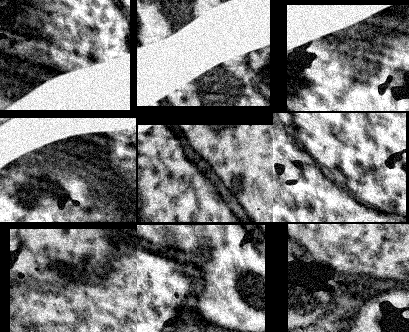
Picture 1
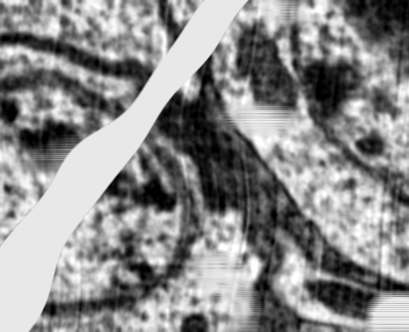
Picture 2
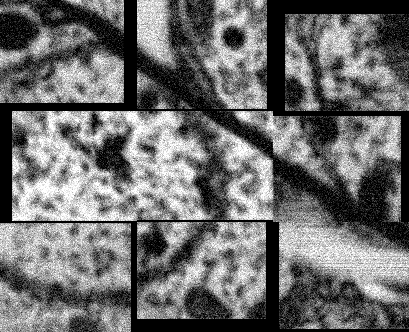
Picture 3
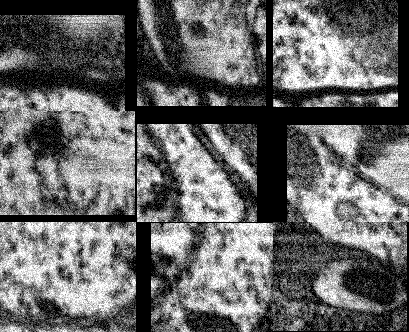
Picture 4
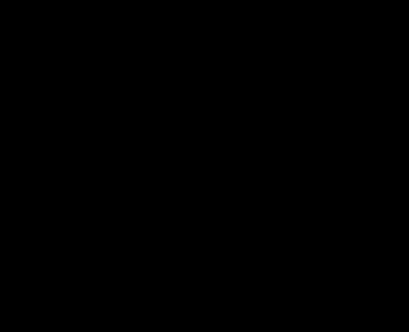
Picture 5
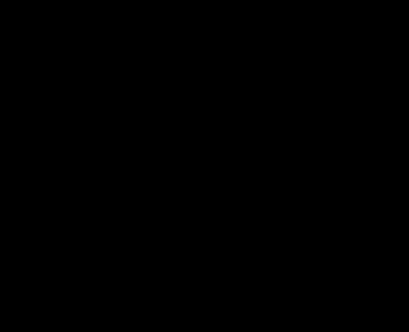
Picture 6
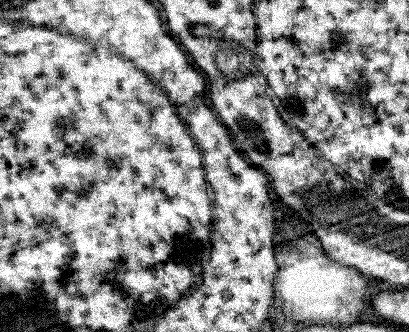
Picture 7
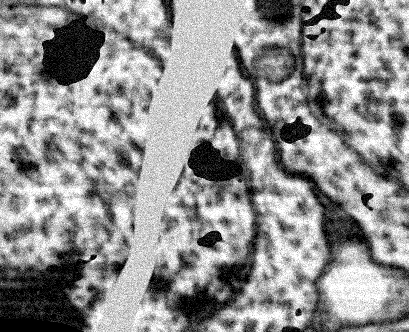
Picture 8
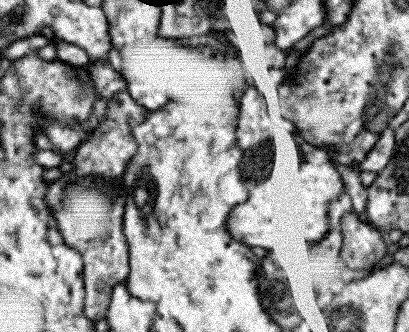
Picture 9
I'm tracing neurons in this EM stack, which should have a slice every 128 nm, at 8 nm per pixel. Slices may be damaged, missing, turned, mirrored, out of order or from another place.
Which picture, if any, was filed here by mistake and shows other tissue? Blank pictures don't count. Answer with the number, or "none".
9

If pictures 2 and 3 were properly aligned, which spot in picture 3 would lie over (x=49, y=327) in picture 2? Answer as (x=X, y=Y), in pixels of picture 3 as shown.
(x=38, y=286)

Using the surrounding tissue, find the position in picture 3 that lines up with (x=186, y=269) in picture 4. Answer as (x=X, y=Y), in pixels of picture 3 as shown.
(x=204, y=256)

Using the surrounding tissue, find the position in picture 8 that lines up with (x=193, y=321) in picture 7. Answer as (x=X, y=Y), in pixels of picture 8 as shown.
(x=231, y=321)

